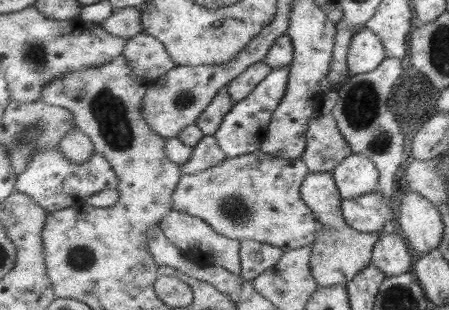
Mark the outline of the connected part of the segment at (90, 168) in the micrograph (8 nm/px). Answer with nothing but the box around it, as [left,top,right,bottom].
[17,146,120,213]

